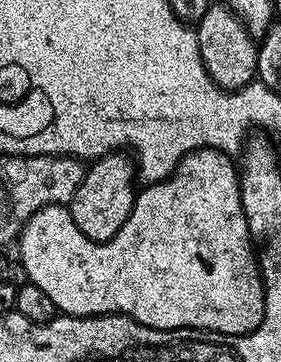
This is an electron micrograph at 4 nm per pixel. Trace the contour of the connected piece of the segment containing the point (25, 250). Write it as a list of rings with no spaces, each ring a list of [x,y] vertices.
[[[209,147],[191,151],[176,166],[176,171],[169,179],[147,184],[137,194],[130,217],[126,217],[122,229],[118,229],[115,237],[105,243],[96,243],[90,237],[86,237],[86,233],[82,233],[78,225],[74,225],[74,217],[67,206],[38,209],[38,213],[34,213],[34,217],[30,217],[30,221],[24,223],[18,240],[20,263],[28,274],[25,275],[27,282],[38,285],[38,289],[43,289],[50,296],[50,301],[54,301],[57,312],[65,315],[126,315],[142,325],[163,331],[192,327],[195,331],[213,331],[219,335],[249,335],[254,329],[258,329],[264,316],[264,280],[258,274],[258,255],[254,250],[250,229],[246,225],[246,213],[242,209],[240,196],[240,176],[237,164],[232,164],[232,159],[231,154],[215,151]]]

